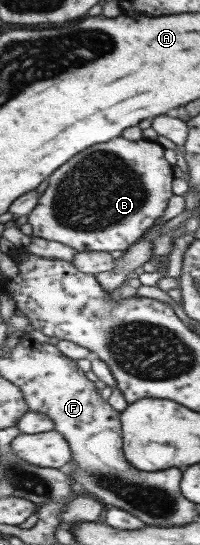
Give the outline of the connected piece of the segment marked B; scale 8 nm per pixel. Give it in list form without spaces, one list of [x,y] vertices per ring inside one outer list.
[[[122,135],[89,146],[62,164],[48,177],[48,187],[39,197],[38,205],[28,216],[32,235],[53,242],[60,242],[78,252],[125,251],[135,244],[161,218],[174,196],[172,180],[173,166],[164,159],[165,148],[155,141],[142,138],[127,140]]]

